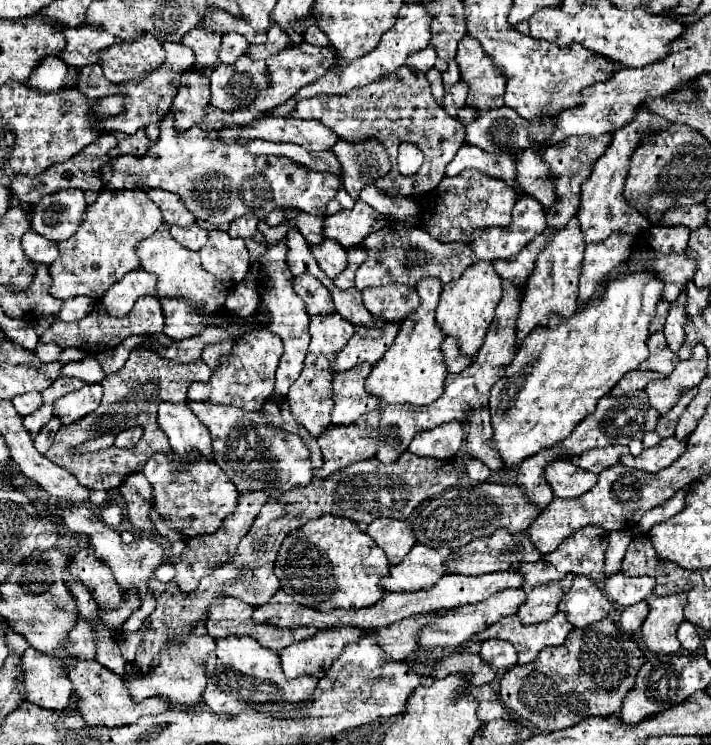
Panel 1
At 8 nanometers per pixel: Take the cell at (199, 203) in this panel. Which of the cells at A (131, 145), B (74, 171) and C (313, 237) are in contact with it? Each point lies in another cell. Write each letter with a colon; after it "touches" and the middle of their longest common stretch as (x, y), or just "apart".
A: touches (127, 154)
B: touches (100, 173)
C: touches (312, 214)

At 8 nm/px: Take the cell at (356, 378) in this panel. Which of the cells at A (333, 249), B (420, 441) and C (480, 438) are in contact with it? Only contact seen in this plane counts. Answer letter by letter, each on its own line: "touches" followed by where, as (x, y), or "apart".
A: apart
B: apart
C: apart

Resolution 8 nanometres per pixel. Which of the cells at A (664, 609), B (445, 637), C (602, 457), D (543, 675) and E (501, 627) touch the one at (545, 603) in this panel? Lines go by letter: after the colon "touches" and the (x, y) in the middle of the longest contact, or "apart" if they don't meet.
A: apart
B: touches (522, 602)
C: apart
D: apart
E: touches (534, 623)

